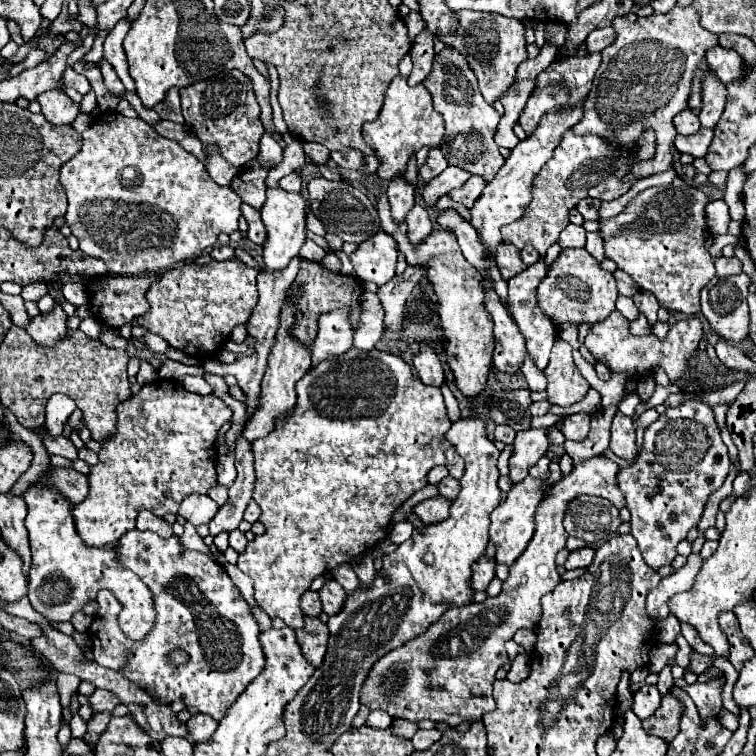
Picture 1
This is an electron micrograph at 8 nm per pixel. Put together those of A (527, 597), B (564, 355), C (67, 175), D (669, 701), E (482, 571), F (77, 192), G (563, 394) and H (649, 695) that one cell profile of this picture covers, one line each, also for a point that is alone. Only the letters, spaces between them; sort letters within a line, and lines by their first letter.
A
B G
C F
D
E
H

